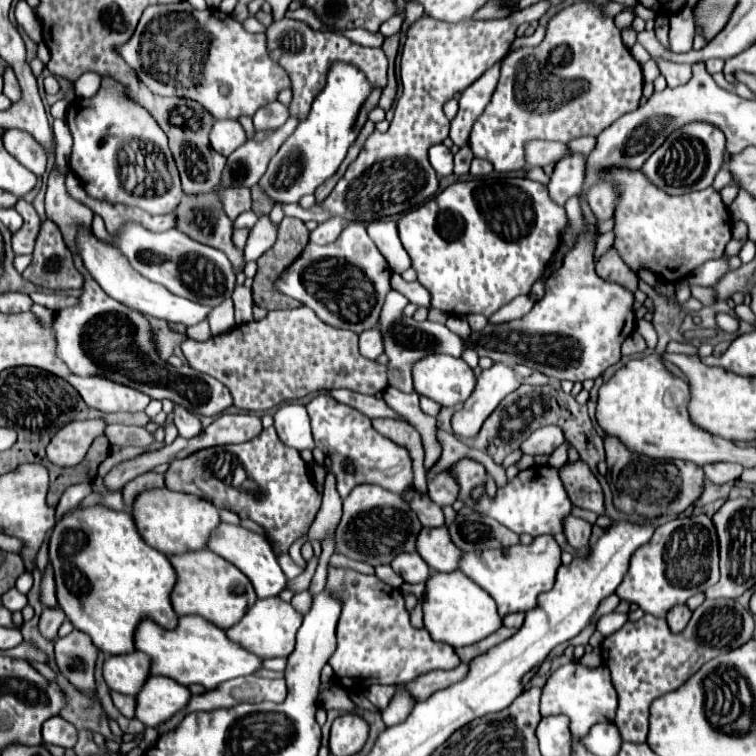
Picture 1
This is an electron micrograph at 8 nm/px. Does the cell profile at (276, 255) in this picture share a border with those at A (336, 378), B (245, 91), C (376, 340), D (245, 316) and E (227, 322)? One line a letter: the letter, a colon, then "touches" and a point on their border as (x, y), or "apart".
A: touches (285, 308)
B: apart
C: apart
D: touches (252, 297)
E: apart

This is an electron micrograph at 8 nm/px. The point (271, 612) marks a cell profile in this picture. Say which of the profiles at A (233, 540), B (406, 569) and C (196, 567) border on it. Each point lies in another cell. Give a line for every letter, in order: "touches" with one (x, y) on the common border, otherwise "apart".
A: touches (268, 597)
B: apart
C: touches (241, 618)

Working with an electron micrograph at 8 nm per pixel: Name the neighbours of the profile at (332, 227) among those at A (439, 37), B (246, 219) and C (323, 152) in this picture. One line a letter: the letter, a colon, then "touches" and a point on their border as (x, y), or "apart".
A: touches (333, 215)
B: apart
C: apart

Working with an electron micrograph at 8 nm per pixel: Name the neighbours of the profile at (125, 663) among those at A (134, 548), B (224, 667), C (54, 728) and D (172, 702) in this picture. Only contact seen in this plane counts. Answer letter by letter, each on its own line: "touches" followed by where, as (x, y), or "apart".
A: touches (122, 654)
B: touches (148, 656)
C: apart
D: touches (143, 686)

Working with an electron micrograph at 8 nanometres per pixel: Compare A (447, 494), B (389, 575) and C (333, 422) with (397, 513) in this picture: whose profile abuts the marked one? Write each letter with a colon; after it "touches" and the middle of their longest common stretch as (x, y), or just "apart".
A: apart
B: touches (382, 564)
C: touches (376, 484)

